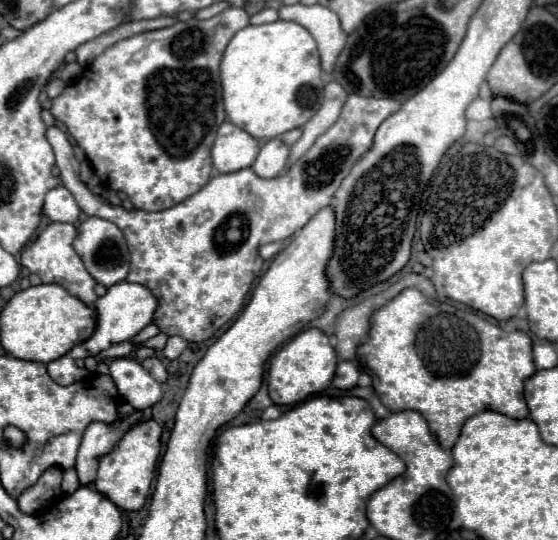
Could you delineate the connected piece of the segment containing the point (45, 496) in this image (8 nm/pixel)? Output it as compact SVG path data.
M48 468L34 486L22 492L18 498L18 506L24 514L34 514L42 510L50 500L60 496L60 484L62 484L62 470L60 468Z

